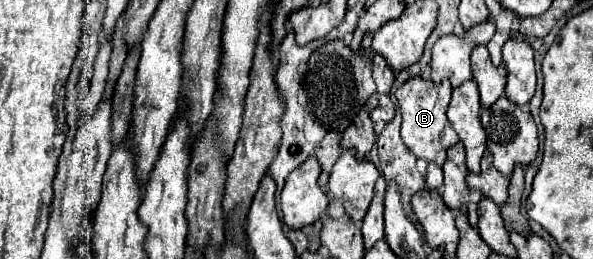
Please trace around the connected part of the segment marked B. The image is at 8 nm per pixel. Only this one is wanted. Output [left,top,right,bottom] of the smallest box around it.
[396,78,458,166]

